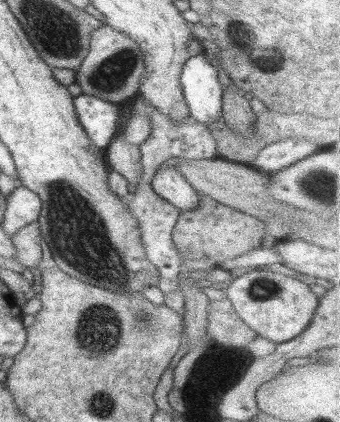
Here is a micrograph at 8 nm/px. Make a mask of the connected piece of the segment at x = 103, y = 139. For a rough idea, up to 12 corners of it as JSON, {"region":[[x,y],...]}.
{"region":[[73,97],[80,127],[96,149],[108,148],[120,105]]}

